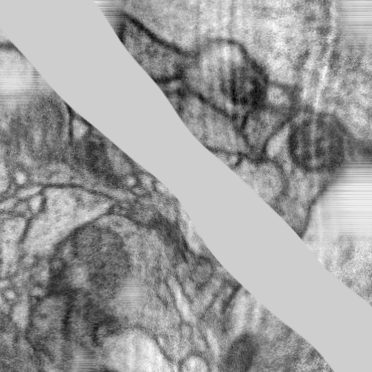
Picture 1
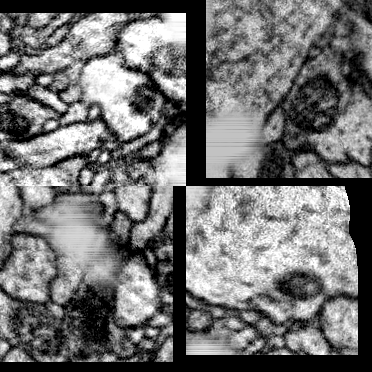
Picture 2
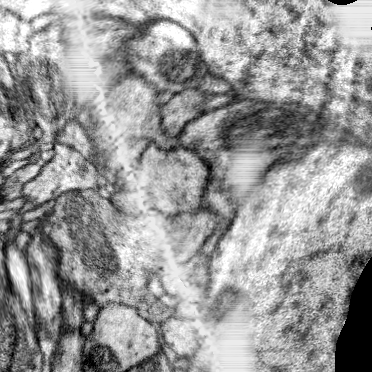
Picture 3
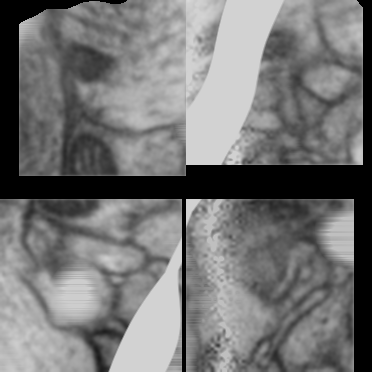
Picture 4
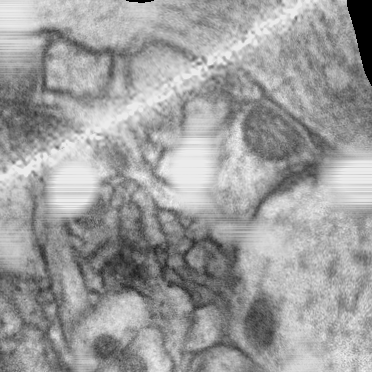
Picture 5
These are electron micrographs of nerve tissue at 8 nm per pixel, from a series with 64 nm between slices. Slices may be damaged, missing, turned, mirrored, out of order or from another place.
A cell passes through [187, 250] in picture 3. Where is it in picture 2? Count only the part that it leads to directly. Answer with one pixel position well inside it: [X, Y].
[238, 340]

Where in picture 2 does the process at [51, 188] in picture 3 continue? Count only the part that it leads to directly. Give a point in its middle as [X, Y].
[137, 299]

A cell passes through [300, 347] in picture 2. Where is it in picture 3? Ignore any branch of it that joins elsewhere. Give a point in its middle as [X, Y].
[178, 334]

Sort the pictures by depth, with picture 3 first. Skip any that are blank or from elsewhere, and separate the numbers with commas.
3, 1, 4, 5, 2

